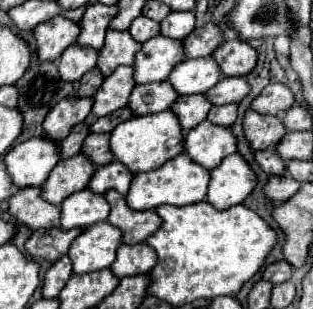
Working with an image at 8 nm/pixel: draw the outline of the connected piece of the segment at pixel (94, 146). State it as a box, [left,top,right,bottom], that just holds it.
[81,133,113,165]

